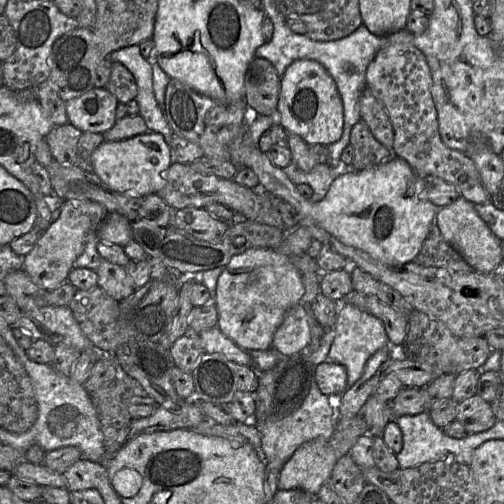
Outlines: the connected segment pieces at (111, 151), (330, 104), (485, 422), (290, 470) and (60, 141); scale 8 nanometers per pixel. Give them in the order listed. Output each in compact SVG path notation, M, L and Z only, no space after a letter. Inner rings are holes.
M146 132L120 141L105 141L92 153L93 172L112 190L130 197L142 197L156 194L167 184L166 173L172 162L171 147L163 135L157 132Z
M299 59L291 63L281 77L277 104L277 122L290 134L300 136L308 144L330 145L342 135L344 109L337 85L325 67L315 60Z
M475 394L459 403L456 420L465 427L468 434L475 434L493 427L497 418L493 413L491 403Z
M307 441L282 467L278 477L278 490L301 489L317 495L321 486L329 481L336 462L329 441Z
M69 122L53 127L45 138L53 159L63 165L77 166L78 142L82 133Z

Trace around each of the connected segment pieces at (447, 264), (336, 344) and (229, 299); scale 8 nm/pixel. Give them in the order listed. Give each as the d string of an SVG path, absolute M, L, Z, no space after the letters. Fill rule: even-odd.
M436 221L414 261L426 267L443 267L460 273L473 271L461 254L444 239Z
M346 303L339 311L335 323L335 337L325 362L338 363L347 370L346 388L350 388L362 375L367 361L379 349L390 346L383 322L372 314Z
M306 226L286 229L284 241L278 249L248 249L234 255L223 268L214 299L218 309L217 328L243 350L272 348L274 333L286 312L299 304L305 293L300 271L290 261L290 256L305 253L312 241Z

